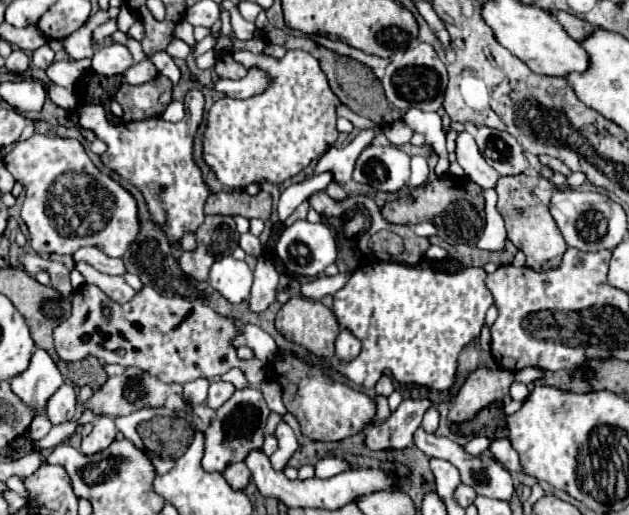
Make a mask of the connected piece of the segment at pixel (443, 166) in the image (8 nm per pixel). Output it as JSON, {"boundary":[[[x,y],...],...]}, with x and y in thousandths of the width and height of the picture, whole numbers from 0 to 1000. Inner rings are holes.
{"boundary":[[[650,212],[641,235],[663,258],[676,262],[676,278],[688,282],[698,301],[698,317],[692,320],[695,344],[707,344],[714,336],[714,309],[707,293],[707,258],[701,254],[701,227],[695,219],[676,219],[669,212]]]}

